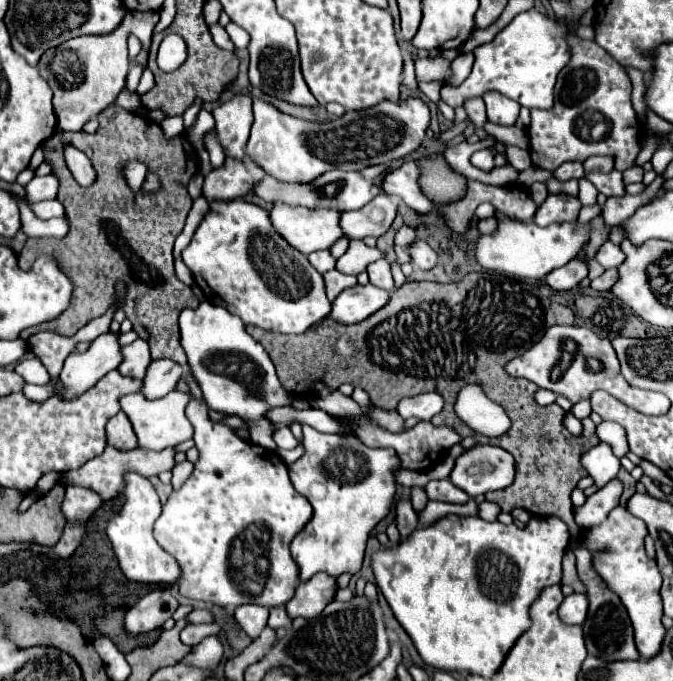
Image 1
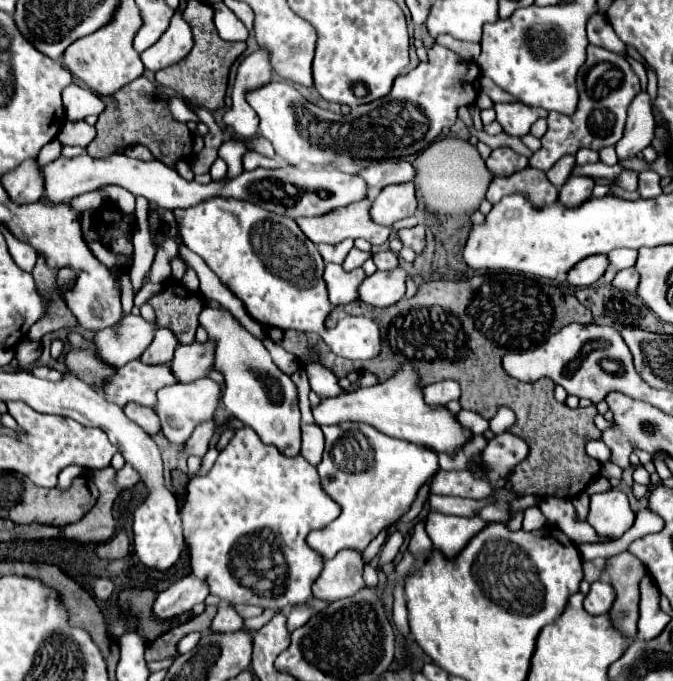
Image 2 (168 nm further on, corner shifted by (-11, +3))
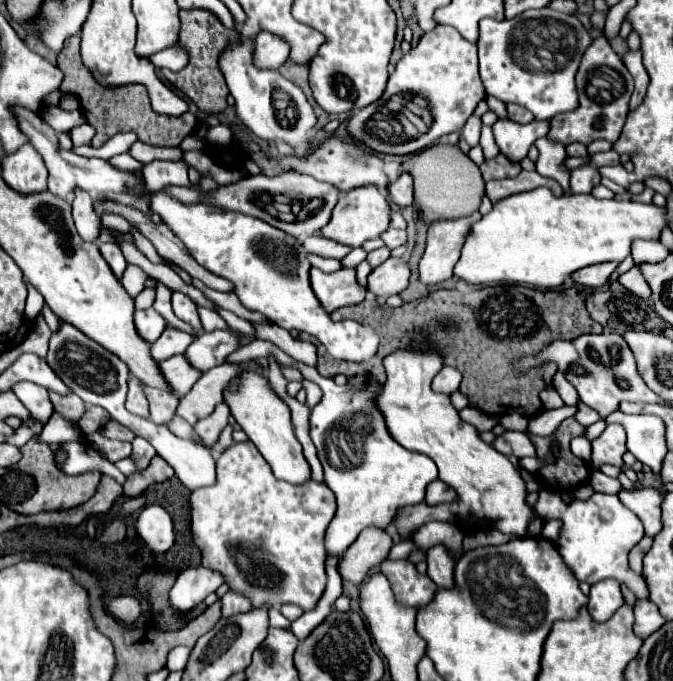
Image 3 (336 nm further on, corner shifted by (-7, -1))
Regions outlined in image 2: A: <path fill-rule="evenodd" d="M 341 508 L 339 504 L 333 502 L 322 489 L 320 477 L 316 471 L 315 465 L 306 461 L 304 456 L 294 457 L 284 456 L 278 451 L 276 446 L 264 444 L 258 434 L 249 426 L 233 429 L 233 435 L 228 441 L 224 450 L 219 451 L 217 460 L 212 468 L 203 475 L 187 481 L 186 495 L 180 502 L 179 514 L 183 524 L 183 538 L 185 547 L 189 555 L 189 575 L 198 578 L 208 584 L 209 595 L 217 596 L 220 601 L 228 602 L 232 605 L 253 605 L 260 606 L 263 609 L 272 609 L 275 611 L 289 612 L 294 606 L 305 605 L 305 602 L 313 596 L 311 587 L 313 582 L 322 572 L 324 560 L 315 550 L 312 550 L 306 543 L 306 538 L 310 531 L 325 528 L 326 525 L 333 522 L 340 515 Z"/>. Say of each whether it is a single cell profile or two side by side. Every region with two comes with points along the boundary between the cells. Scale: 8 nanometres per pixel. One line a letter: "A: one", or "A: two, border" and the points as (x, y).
A: one

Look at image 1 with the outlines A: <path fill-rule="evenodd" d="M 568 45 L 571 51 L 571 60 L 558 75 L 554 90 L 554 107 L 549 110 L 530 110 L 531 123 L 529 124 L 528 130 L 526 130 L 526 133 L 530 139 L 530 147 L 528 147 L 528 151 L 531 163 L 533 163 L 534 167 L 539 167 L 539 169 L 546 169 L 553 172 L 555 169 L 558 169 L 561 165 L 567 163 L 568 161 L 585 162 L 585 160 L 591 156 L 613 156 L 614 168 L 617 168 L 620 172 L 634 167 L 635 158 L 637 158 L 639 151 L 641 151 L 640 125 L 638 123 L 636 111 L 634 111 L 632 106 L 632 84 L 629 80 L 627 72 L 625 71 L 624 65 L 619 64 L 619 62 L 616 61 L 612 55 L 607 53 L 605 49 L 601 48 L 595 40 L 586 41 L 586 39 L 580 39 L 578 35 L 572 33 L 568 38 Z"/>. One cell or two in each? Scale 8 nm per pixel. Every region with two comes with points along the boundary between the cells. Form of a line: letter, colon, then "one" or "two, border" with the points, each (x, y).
A: one

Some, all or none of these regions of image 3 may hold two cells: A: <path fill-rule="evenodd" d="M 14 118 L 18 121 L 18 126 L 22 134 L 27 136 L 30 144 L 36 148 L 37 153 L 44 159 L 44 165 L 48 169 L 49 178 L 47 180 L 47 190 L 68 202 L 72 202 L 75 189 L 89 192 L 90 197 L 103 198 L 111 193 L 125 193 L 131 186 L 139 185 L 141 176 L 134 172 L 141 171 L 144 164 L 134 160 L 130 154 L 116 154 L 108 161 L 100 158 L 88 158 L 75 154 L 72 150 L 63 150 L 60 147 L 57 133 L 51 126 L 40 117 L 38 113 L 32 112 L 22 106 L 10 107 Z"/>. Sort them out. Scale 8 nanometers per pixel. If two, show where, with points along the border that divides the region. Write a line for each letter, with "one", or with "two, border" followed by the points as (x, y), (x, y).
A: two, border (106, 161), (117, 168), (133, 172)

